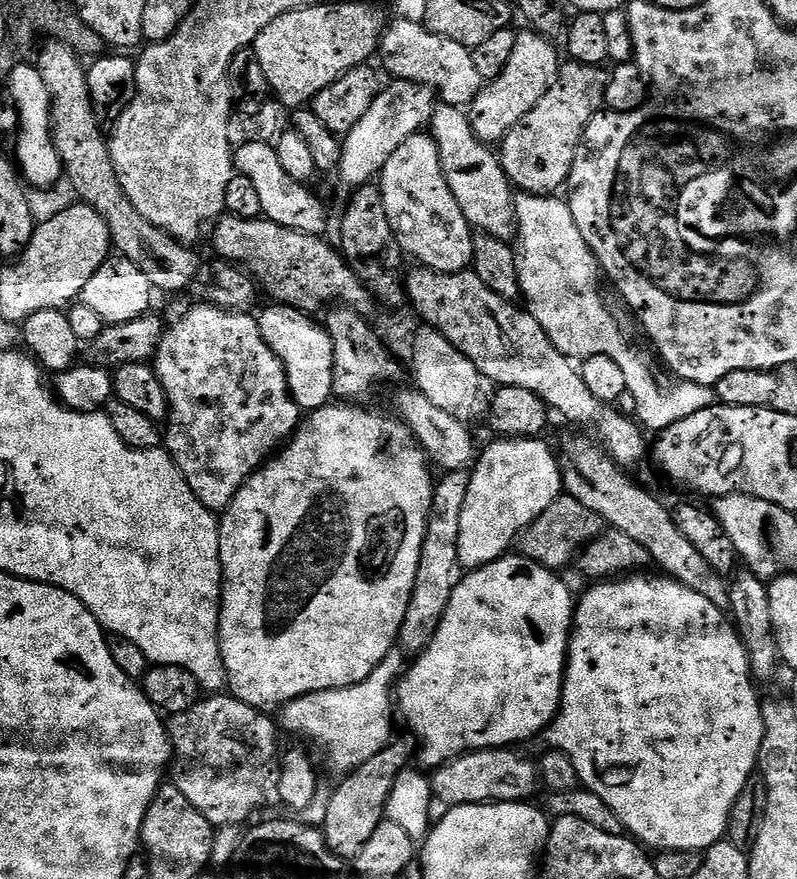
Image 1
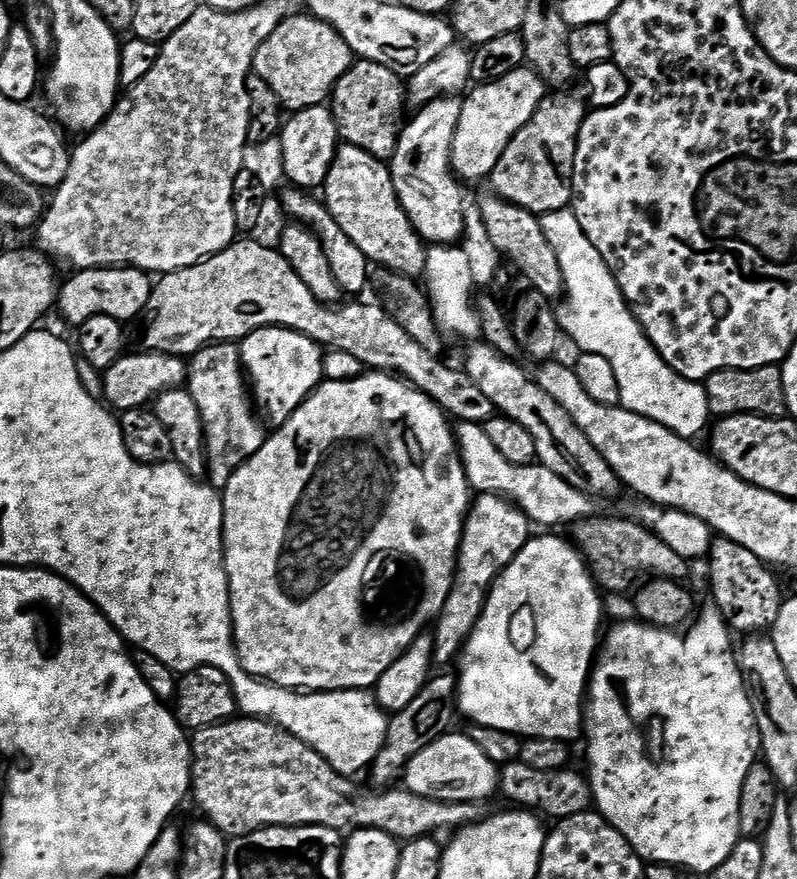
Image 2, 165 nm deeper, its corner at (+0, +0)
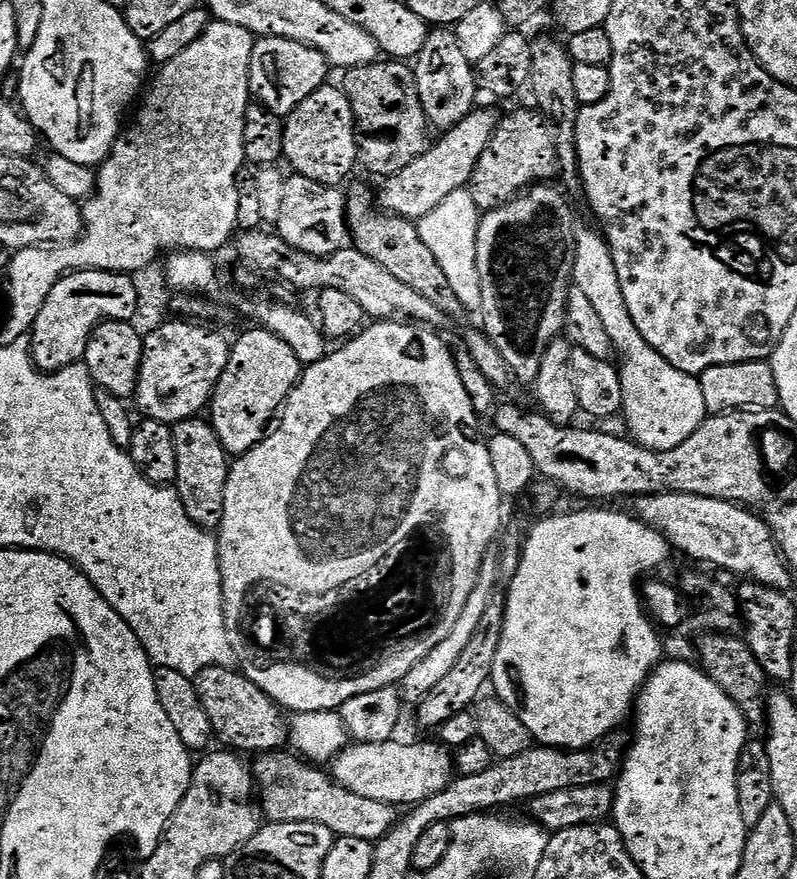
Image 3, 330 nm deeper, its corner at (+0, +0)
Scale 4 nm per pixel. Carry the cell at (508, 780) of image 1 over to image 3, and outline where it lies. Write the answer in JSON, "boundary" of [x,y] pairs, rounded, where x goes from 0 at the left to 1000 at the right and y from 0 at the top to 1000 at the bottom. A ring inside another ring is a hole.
{"boundary":[[[551,844],[543,846],[453,846],[438,845],[429,852],[414,869],[414,882],[423,892],[438,896],[444,903],[454,903],[454,908],[469,908],[469,912],[484,912],[498,917],[528,915],[540,903],[550,903],[570,886],[570,860],[558,848]]]}

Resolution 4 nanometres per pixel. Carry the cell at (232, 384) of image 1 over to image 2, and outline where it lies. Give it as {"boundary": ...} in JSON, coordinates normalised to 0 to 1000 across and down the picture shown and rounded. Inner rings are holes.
{"boundary":[[[295,390],[263,391],[235,411],[233,440],[253,471],[256,481],[256,516],[261,520],[260,549],[272,557],[289,548],[294,535],[304,530],[334,499],[334,487],[319,468],[319,455],[309,436],[301,397]]]}

